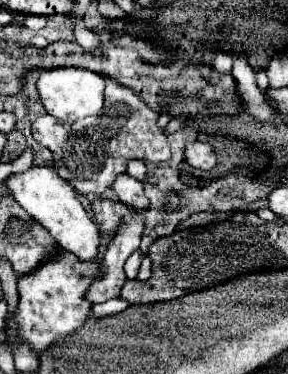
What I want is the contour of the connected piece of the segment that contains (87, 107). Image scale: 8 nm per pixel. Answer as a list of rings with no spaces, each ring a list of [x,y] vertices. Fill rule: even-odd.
[[[81,67],[43,69],[41,77],[37,79],[37,91],[47,113],[65,121],[79,121],[89,115],[97,115],[97,111],[101,111],[103,107],[103,89],[105,89],[103,77]]]

